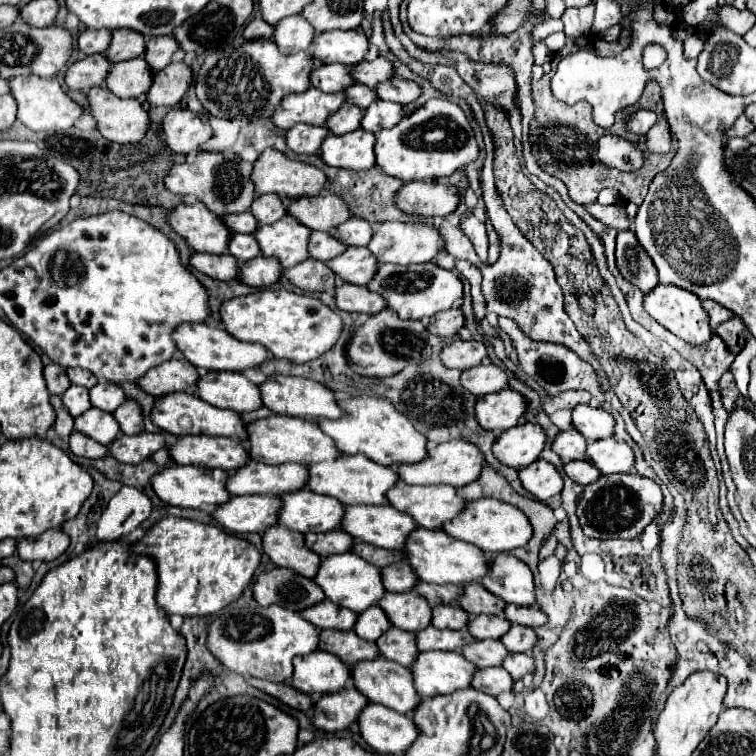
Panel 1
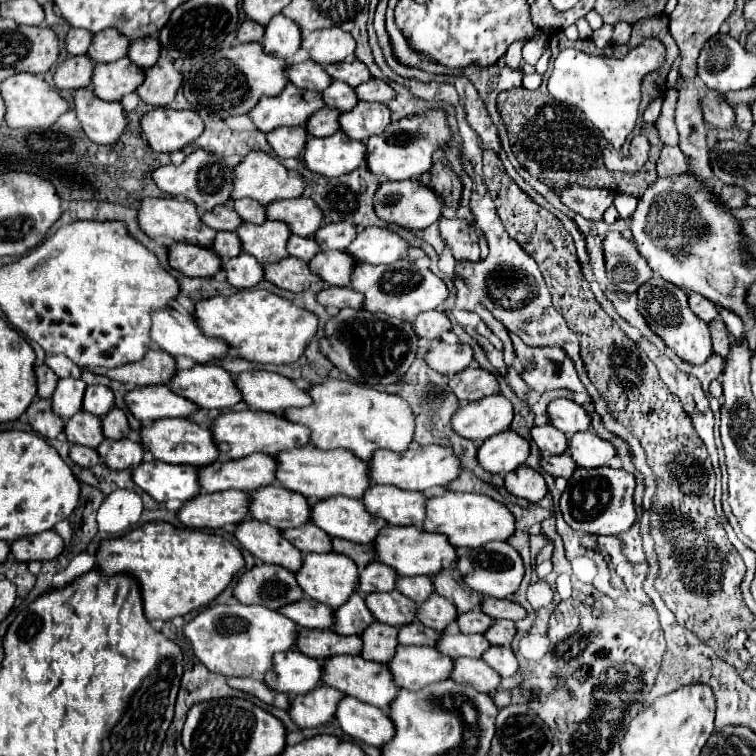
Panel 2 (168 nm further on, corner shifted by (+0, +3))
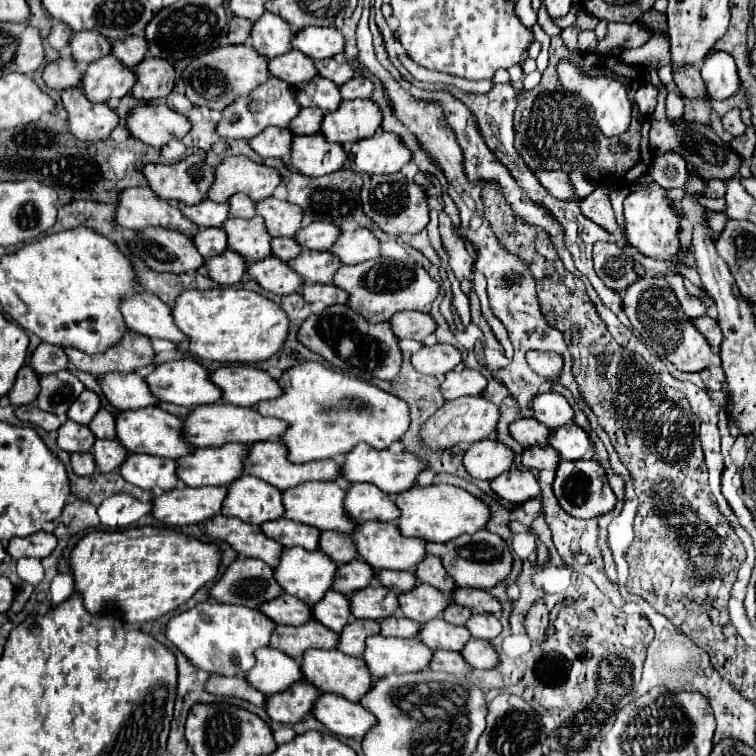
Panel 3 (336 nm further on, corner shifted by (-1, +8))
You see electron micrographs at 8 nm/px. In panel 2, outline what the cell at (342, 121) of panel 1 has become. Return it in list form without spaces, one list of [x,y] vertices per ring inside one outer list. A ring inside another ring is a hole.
[[[324,107],[324,111],[318,111],[316,115],[312,115],[312,119],[308,119],[304,129],[314,137],[330,137],[338,131],[338,117],[340,111]]]

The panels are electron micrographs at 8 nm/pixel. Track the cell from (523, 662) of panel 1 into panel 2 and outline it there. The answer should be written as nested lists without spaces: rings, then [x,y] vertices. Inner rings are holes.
[[[508,645],[488,647],[488,651],[484,651],[482,659],[484,659],[500,677],[512,677],[512,675],[518,671],[516,655],[512,653],[512,649],[510,649]]]

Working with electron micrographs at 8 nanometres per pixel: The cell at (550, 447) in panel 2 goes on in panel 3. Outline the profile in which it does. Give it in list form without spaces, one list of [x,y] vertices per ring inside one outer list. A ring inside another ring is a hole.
[[[521,418],[511,424],[511,436],[525,448],[527,446],[547,446],[549,434],[551,430],[543,426],[541,422],[537,422],[535,418]]]

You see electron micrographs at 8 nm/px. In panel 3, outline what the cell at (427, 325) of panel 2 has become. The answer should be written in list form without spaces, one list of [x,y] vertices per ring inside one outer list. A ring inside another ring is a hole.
[[[401,312],[391,318],[393,330],[397,330],[399,338],[413,338],[423,340],[425,336],[433,334],[437,328],[437,322],[431,314],[425,312]]]

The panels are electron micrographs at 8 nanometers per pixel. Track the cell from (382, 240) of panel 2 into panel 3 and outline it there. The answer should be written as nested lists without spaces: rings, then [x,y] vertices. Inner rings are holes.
[[[357,228],[343,232],[341,238],[331,246],[331,252],[337,254],[343,264],[359,264],[371,258],[379,258],[381,242],[371,230]]]

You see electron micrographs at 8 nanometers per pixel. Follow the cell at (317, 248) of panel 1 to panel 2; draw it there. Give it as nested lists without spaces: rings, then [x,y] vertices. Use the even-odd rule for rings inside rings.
[[[292,235],[292,237],[288,239],[288,253],[290,253],[292,257],[298,257],[298,259],[306,261],[306,263],[308,263],[318,251],[320,251],[318,243],[316,243],[314,239],[310,239],[310,237]]]

